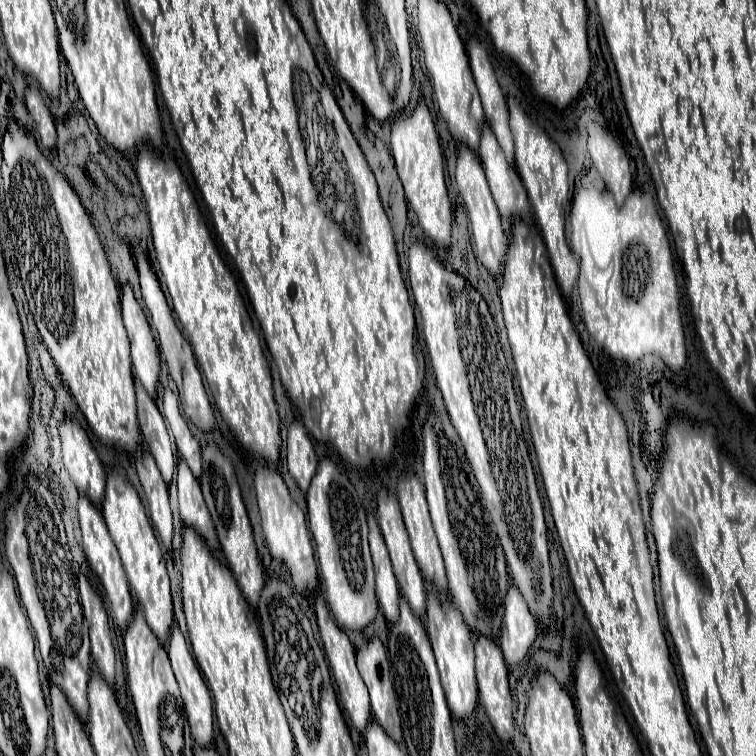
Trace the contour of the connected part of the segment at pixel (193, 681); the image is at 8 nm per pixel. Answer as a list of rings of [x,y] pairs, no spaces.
[[[177,623],[171,627],[169,659],[171,659],[173,671],[175,671],[179,689],[181,689],[181,699],[185,703],[185,713],[187,713],[187,721],[189,721],[189,727],[191,727],[191,735],[197,741],[197,745],[205,747],[205,745],[209,745],[213,741],[213,699],[211,699],[211,693],[209,693],[209,689],[207,689],[205,681],[203,681],[203,675],[201,675],[197,663],[193,661],[193,655],[189,651],[187,641],[185,641],[185,637],[183,637]]]

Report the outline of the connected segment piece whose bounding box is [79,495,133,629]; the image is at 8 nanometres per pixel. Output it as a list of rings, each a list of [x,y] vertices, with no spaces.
[[[87,495],[79,497],[79,523],[81,523],[81,533],[83,533],[83,551],[87,555],[87,561],[91,565],[91,569],[99,575],[107,599],[111,601],[111,609],[113,609],[113,617],[115,623],[125,629],[129,617],[133,615],[133,599],[131,599],[131,591],[129,591],[129,583],[127,583],[127,575],[123,571],[121,559],[119,559],[119,551],[115,551],[115,543],[111,543],[111,535],[107,531],[107,525],[103,523],[103,515],[99,509],[95,509],[95,505],[87,499]]]

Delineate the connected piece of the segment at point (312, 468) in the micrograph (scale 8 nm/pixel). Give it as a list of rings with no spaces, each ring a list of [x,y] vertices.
[[[293,421],[287,435],[287,463],[289,473],[297,481],[303,493],[307,493],[307,487],[311,485],[311,479],[317,471],[317,455],[313,451],[311,439],[307,435],[307,429],[303,421]]]

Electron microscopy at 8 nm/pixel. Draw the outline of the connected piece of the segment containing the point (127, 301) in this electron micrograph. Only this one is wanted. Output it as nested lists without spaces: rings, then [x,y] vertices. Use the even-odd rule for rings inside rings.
[[[129,283],[121,287],[121,307],[123,307],[123,323],[131,339],[131,361],[135,377],[143,383],[147,393],[155,397],[159,377],[159,347]]]

